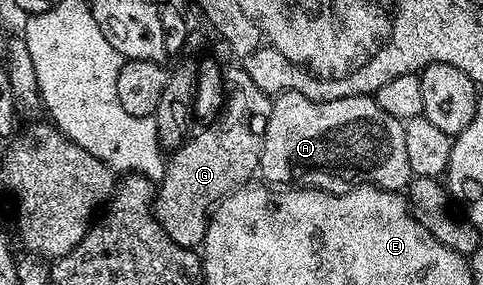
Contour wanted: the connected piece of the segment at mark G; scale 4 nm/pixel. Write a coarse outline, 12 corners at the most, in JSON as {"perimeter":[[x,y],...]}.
{"perimeter":[[226,67],[225,106],[156,191],[176,245],[259,170],[271,96]]}

